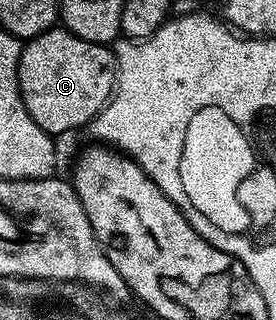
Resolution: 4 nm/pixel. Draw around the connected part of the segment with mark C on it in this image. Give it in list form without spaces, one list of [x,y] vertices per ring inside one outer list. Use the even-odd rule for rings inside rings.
[[[68,31],[57,32],[26,40],[17,72],[23,103],[45,135],[86,128],[104,111],[117,87],[117,58],[112,48],[92,45]]]

